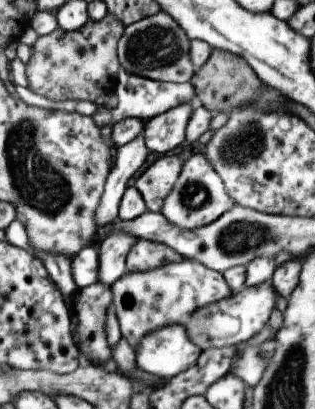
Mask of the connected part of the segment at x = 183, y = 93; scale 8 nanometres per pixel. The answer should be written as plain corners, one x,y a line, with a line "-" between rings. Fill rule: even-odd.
119,68
117,71
116,86
113,91
113,102
109,111
97,111
91,115
91,121
99,128
105,125
112,125
125,118
137,118
144,121
161,115
181,103
196,103
193,86
190,82
173,83
173,82
158,82
147,78
139,77
138,75
129,75
127,71

